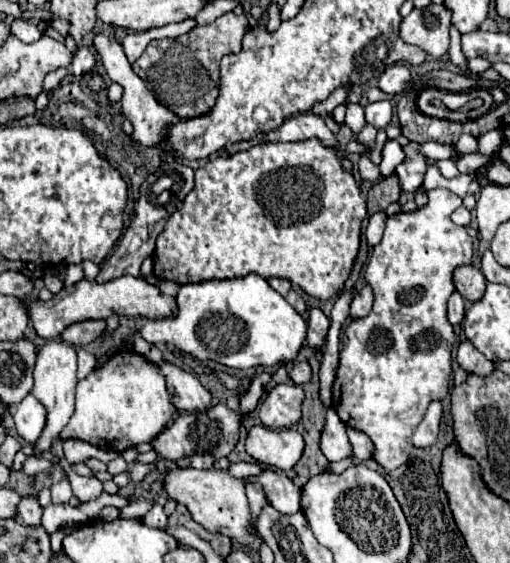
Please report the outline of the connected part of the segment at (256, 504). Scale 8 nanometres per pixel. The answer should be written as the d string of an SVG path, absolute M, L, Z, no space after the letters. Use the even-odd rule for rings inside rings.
M245 483L245 491L247 491L247 501L249 501L249 509L251 509L251 515L257 517L259 511L269 503L261 491L261 487L257 487L255 483Z

